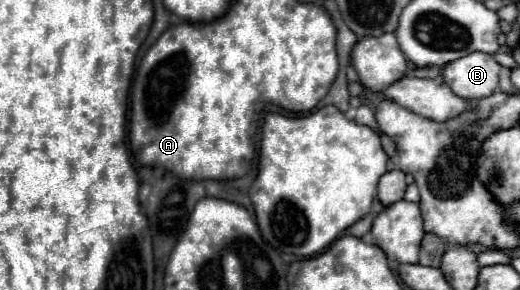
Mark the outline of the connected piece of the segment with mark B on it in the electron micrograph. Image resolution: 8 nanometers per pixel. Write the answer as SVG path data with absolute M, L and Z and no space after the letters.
M470 53L442 67L442 81L458 95L478 101L498 91L500 63L488 53Z

